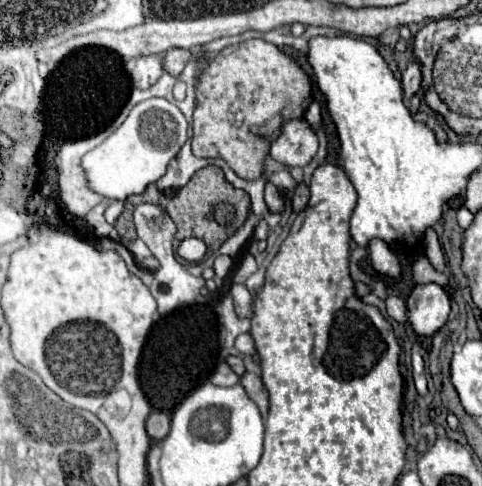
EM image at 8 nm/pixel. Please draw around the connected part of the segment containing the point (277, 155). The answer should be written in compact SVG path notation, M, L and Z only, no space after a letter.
M304 119L284 123L280 137L272 143L272 159L288 167L306 167L318 151L318 137Z

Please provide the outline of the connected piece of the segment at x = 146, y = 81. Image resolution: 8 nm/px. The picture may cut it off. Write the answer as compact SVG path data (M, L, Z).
M148 55L136 61L130 79L134 81L134 85L138 85L138 89L148 89L156 83L158 77L162 77L162 73L162 55Z

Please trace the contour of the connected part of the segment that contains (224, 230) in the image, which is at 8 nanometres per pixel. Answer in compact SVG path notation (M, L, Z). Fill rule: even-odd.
M204 167L200 171L194 173L194 177L174 195L166 201L166 213L170 213L172 221L178 225L178 239L186 239L186 237L202 237L202 241L208 245L208 255L216 253L222 243L246 221L248 213L250 213L250 197L246 193L242 193L240 189L232 187L226 179L220 167ZM220 203L232 203L236 207L236 219L230 225L220 225L218 221L214 221L214 209Z

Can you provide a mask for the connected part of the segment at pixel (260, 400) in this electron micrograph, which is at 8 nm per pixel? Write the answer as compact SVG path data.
M246 373L246 375L240 379L240 383L242 383L242 387L246 389L246 393L250 395L250 399L258 405L260 415L266 419L266 417L268 417L268 405L270 405L270 403L268 403L268 391L266 391L262 379L260 379L258 375L254 375L254 373Z

